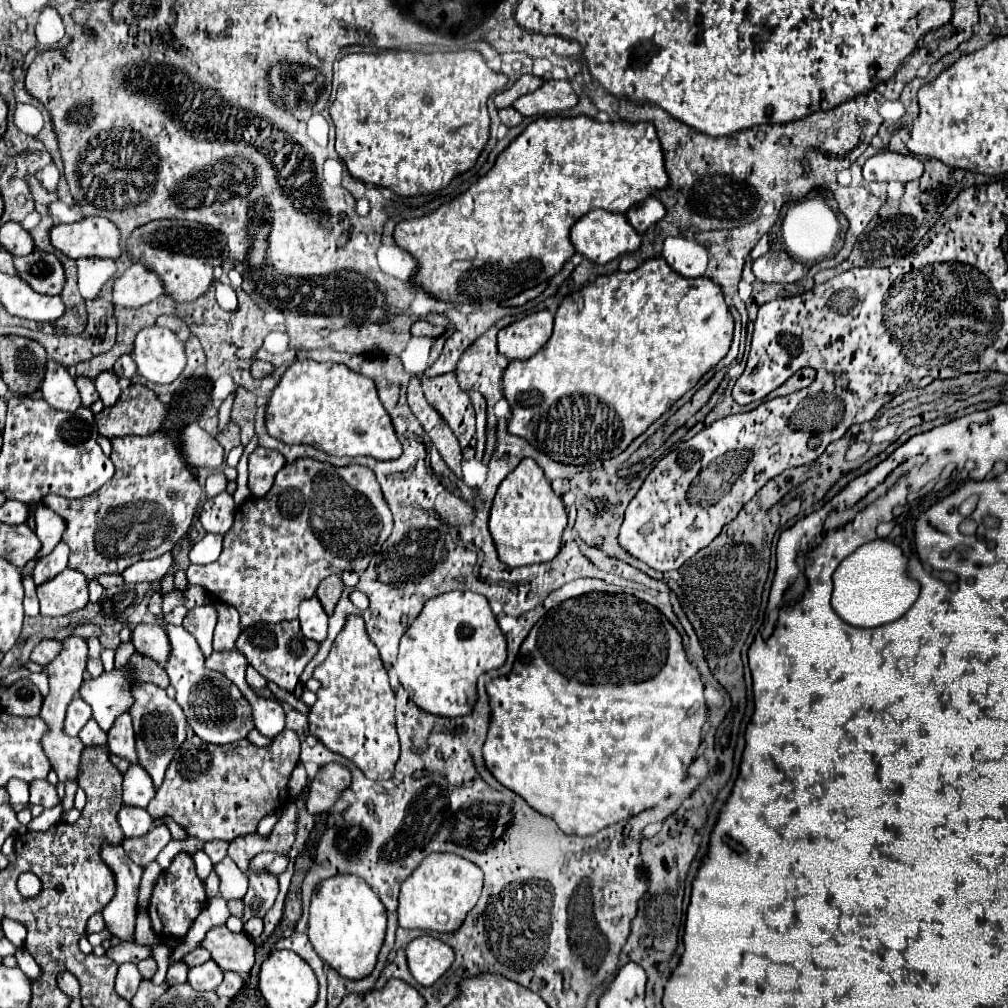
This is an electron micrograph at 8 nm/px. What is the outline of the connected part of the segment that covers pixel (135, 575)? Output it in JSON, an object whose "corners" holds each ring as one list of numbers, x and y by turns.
{"corners":[[166,553,158,559,152,559,152,561,138,561,138,563,132,563,130,567,126,567,122,571,122,577,124,581,132,581,132,583,138,583,138,581,158,581,162,579,168,569,172,565,172,555]]}

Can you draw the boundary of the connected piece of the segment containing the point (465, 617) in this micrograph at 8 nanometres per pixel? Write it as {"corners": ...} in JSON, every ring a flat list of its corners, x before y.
{"corners":[[450,591,428,601,400,641,398,679,414,703,442,717,464,717,476,703,476,681,482,673,502,667,506,637,498,627,488,599,472,591]]}

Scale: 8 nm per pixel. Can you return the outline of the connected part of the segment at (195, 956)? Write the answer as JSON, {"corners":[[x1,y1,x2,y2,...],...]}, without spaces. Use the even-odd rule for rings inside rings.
{"corners":[[194,949,194,951,190,951,188,955,182,957,182,961,184,961,188,967,194,967,194,965,204,963,204,961,208,961,208,959,210,959,210,953,208,953,206,949]]}

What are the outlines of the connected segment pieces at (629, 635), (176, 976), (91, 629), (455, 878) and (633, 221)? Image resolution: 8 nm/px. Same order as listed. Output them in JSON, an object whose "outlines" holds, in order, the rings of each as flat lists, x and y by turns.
{"outlines":[[[588,593,580,595,576,599,568,599,562,605,550,609,546,617,542,617,530,631,530,635,524,639,520,647,520,657,510,671,510,675,494,679,488,683,488,695,490,695,490,707,492,707,492,723,488,731,488,739,484,743,484,759,490,773,508,789,518,793,532,809,538,813,552,817,556,825,568,833,568,835,596,835,598,831,634,817,642,813,644,809,650,809,658,805,662,799,672,795,674,785,682,783,688,773,690,765,696,759,696,751,700,747,702,739,702,727,706,723,706,703,704,703,704,683,700,679,700,671,688,661,682,635,676,631,676,627,650,603,640,601,634,595,628,593]],[[176,961,176,963,170,965,164,983,166,983,168,987,172,987,172,985,176,985,176,983,186,983,186,973,188,973,188,967,186,967,184,963]],[[94,623,78,625,78,627,72,631,72,635,76,635,76,637,84,637,84,639,88,639,88,637,100,637,100,627,94,625]],[[432,853,402,883,398,923,404,929,426,929,438,933,456,931,474,909,484,887,484,873,472,861,454,853]],[[648,197,646,201,636,203,636,205,630,207,630,211,626,213,630,225,632,225,638,233,644,233,650,225,656,225,664,215,666,215,666,209,664,209,664,205,660,203,660,199,656,199,656,197]]]}

